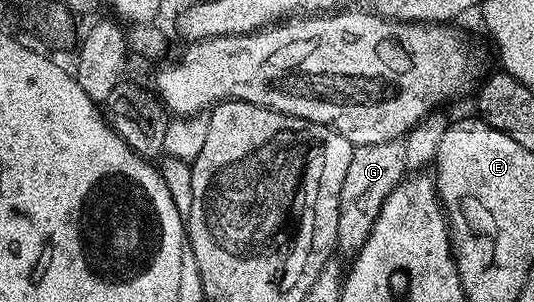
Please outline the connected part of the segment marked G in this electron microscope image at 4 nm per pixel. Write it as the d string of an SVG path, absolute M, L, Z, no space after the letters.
M405 140L386 141L372 145L356 145L351 150L349 171L345 171L345 183L339 196L339 218L337 219L337 249L340 254L358 253L369 239L369 231L385 203L385 199L408 176L405 163Z

